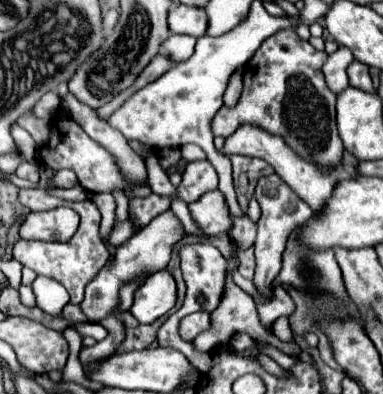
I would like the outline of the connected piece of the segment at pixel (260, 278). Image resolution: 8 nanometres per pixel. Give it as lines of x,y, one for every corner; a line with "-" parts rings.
271,174
259,180
255,198
261,204
263,214
261,214
261,220
257,222
257,240
255,240
255,264
257,266
255,266
253,284
261,296
269,298
273,294
273,280
277,278
281,270
281,254
285,250
287,238
293,232
293,228
297,228
297,224
303,224
305,220
309,220
309,216
313,216
313,210
277,174

